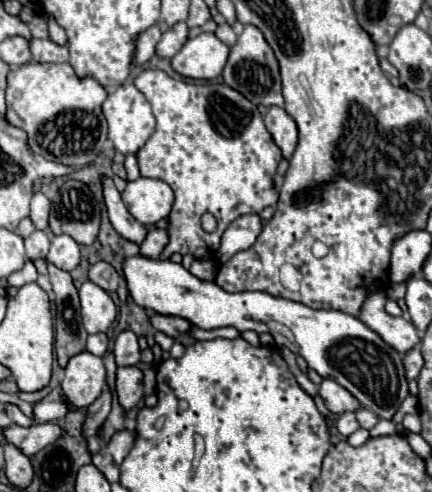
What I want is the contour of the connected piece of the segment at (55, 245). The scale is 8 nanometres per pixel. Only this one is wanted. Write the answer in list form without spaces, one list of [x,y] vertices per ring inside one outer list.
[[[56,235],[50,241],[48,261],[64,271],[72,271],[80,263],[80,245],[70,235]]]

